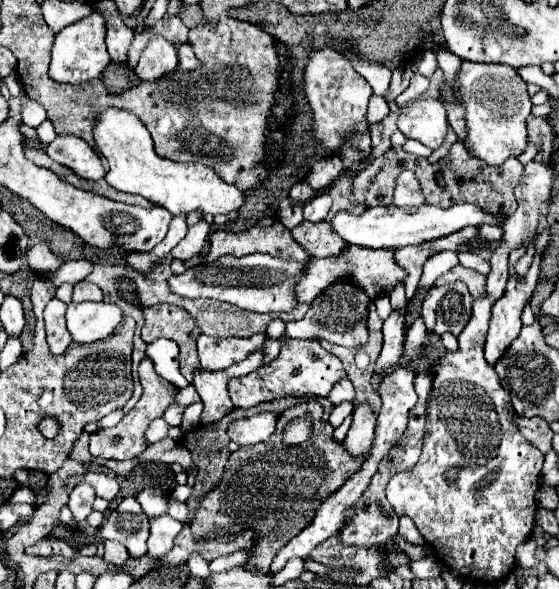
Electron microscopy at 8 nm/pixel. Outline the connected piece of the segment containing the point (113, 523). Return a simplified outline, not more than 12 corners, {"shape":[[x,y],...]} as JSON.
{"shape":[[125,498],[101,528],[78,529],[121,542],[131,558],[147,554],[149,518]]}

